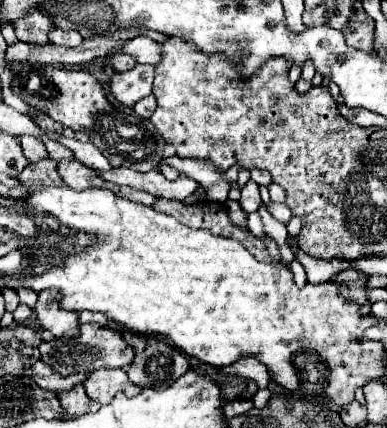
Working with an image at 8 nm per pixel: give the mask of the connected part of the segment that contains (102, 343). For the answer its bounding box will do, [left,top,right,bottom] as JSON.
[39,323,135,375]

